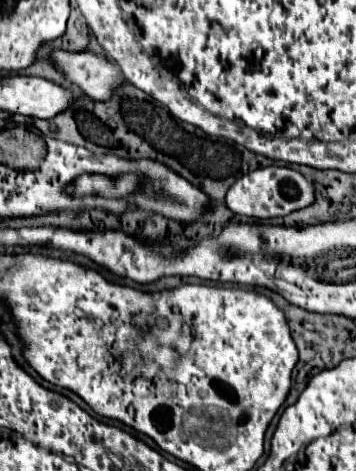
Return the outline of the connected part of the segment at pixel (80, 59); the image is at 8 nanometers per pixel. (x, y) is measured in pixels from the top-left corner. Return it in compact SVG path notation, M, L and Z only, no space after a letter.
M54 51L54 63L70 83L78 85L94 101L110 101L112 93L126 81L116 63L92 51Z

